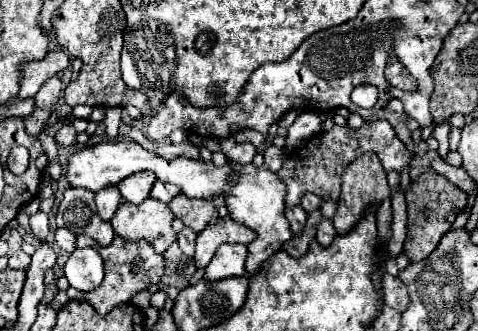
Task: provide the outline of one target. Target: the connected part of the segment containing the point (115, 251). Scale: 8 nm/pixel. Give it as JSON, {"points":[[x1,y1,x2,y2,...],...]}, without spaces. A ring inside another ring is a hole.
{"points":[[79,235,77,237,77,247,93,247,93,249,97,249,97,253,103,257,103,263,105,263,105,277,103,277,103,283,93,291,83,293,83,291,77,291,77,289,69,287,65,293,67,293,69,299,89,301,99,315,107,315,117,305,129,303,135,293,147,289,149,285,157,285,161,281,163,273,165,273,165,257,161,253,157,253,151,247,151,243,145,241,145,239,127,241,127,239,115,235,115,239,107,247,101,247,93,239]]}

